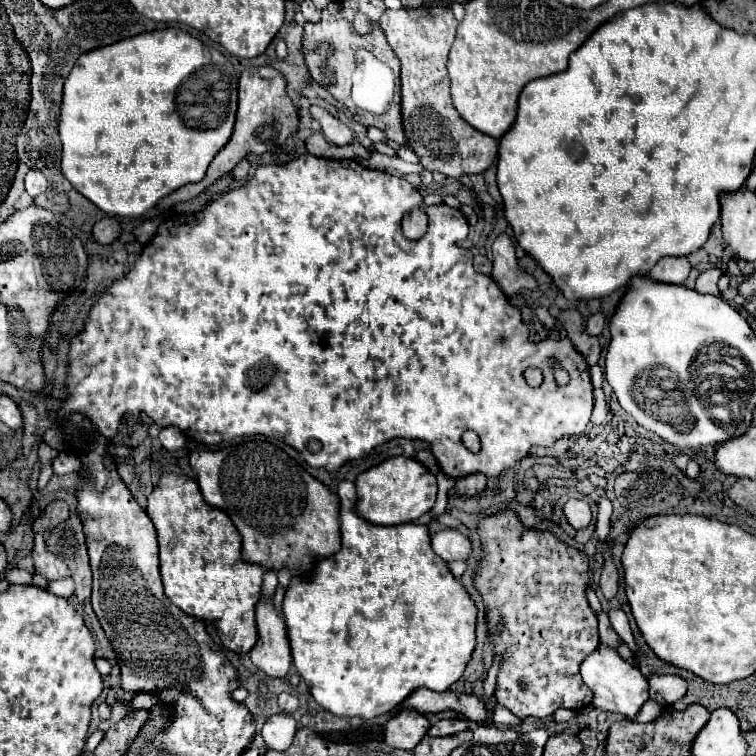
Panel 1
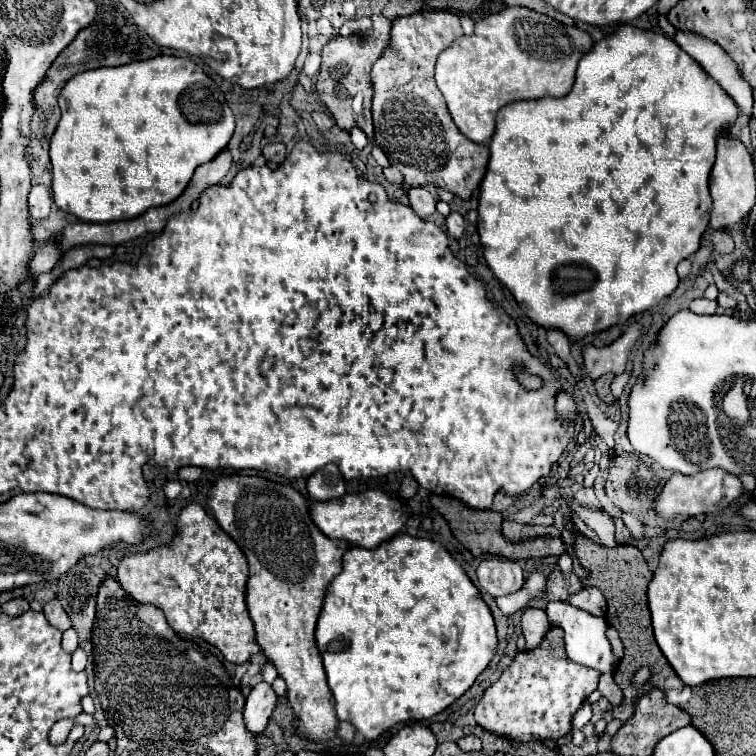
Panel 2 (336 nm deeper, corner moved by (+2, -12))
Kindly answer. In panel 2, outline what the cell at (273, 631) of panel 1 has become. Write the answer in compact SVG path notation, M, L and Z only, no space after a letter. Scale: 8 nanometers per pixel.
M259 682L251 694L247 696L245 708L243 708L243 720L247 730L253 736L263 736L265 728L269 724L269 716L277 704L277 694L273 692L271 684Z

